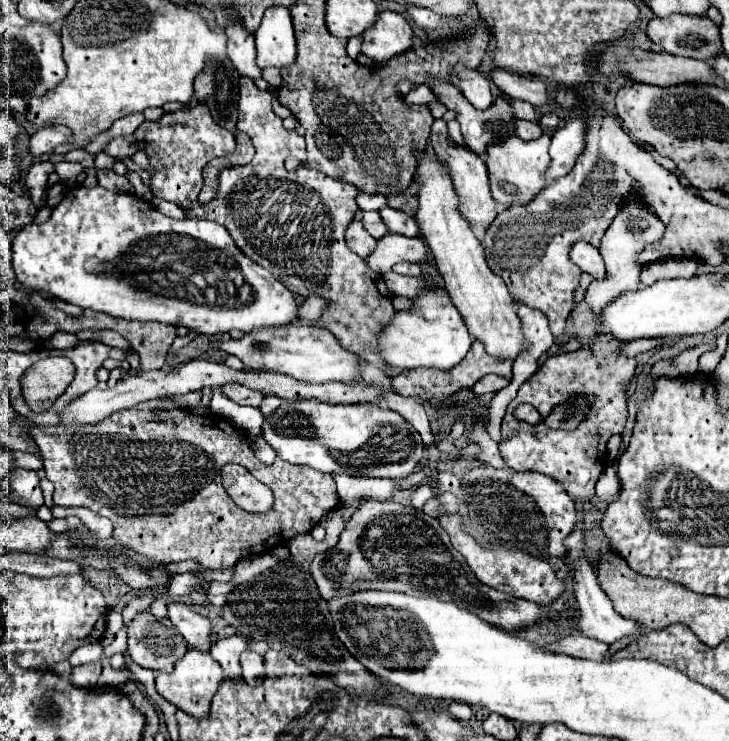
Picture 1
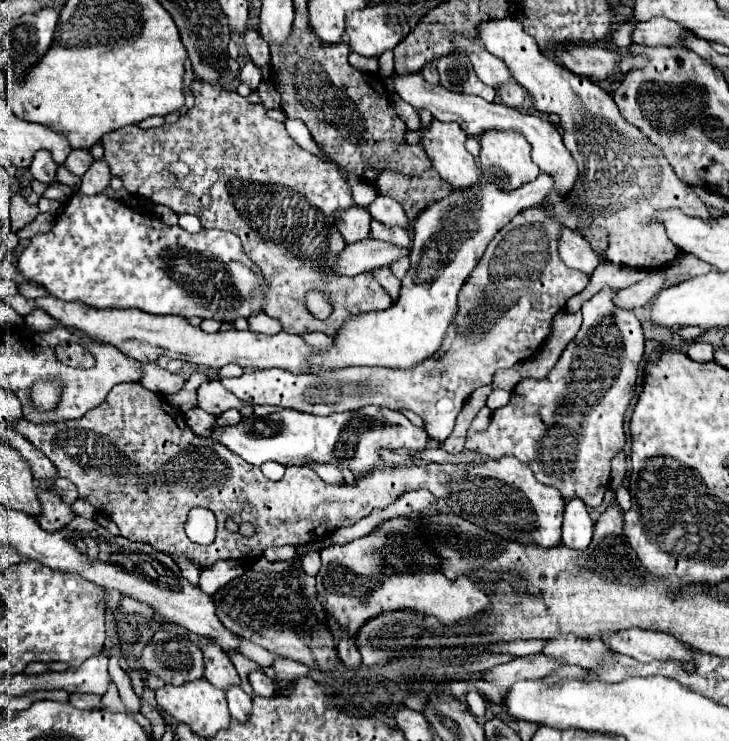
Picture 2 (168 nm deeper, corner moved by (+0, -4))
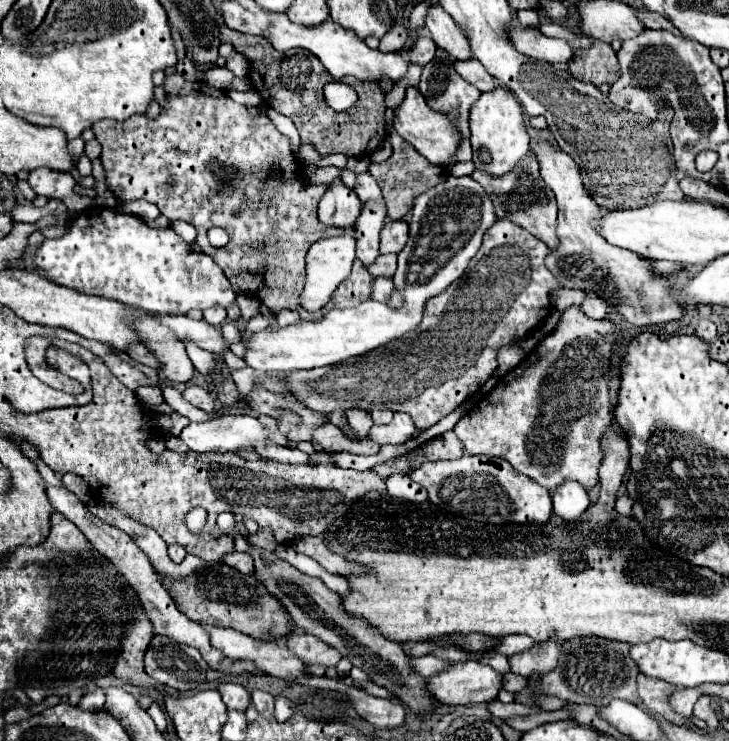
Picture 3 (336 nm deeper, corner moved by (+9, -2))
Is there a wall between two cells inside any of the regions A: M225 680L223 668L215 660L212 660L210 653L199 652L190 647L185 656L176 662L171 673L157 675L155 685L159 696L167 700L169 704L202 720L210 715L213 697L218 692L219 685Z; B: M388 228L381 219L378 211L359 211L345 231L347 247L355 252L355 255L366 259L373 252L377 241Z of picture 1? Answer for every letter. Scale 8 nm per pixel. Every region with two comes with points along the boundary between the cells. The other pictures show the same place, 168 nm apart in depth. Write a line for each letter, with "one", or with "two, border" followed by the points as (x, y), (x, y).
A: one
B: two, border (358, 214), (364, 228), (375, 239)

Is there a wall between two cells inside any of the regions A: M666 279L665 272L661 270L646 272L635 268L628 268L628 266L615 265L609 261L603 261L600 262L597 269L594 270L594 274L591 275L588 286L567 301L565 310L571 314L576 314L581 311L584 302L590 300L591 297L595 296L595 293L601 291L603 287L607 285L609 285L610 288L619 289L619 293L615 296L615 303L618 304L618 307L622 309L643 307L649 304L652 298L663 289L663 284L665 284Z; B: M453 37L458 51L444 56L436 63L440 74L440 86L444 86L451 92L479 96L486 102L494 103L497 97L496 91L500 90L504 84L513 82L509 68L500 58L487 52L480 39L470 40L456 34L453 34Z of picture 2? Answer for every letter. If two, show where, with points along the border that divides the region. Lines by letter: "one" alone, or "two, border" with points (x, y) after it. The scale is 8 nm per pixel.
A: two, border (647, 272), (638, 281), (619, 289)
B: two, border (458, 51), (462, 51), (467, 56), (476, 75), (496, 90)

